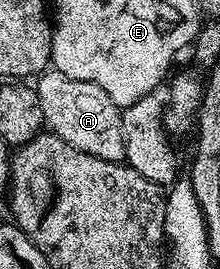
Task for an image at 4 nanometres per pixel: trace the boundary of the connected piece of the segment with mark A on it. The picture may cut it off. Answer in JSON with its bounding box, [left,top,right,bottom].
[34,67,124,161]

